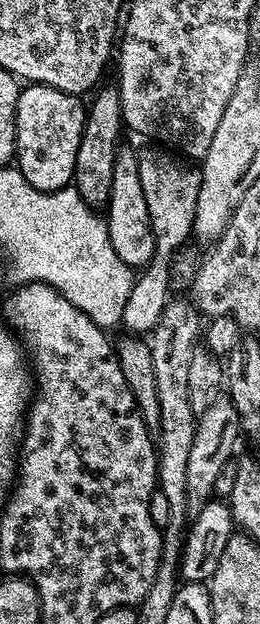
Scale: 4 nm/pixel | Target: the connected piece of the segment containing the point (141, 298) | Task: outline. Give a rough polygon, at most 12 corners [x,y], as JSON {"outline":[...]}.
{"outline":[[140,152],[154,254],[121,323],[152,332],[169,304],[172,258],[193,233],[201,171]]}

